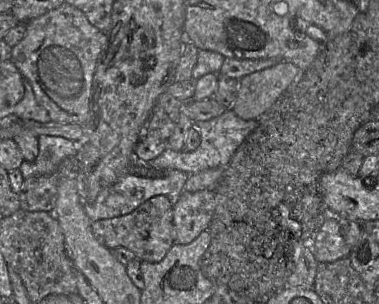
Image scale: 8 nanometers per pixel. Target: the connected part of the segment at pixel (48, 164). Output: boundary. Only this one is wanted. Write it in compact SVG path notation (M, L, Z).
M40 135L37 137L39 154L34 161L21 164L19 170L23 178L49 175L53 173L60 163L69 156L79 154L79 144L64 137Z

